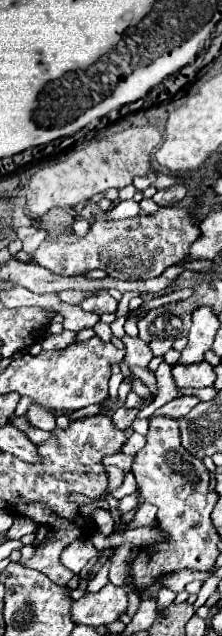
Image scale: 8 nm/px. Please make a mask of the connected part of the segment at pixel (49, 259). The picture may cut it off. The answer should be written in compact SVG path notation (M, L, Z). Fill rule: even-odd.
M164 206L160 208L156 214L152 216L134 216L128 220L94 220L90 224L90 230L84 238L78 238L74 232L70 234L60 234L56 238L46 238L38 250L32 254L32 262L40 264L60 276L82 276L88 270L94 268L102 268L108 274L112 274L118 280L140 280L140 276L148 276L148 274L162 274L168 266L174 266L178 262L182 262L188 256L188 248L192 246L192 242L200 236L200 230L196 224L192 224L194 216L186 210L186 208L174 208L174 206ZM140 260L156 260L156 266L144 266L140 264Z

